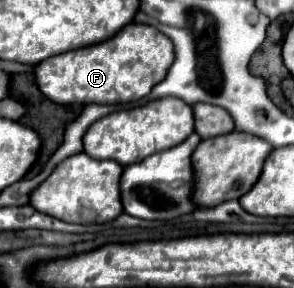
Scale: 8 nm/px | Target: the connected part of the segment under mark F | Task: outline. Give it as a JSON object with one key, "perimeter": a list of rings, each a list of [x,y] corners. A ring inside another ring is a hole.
{"perimeter":[[[132,22],[110,40],[40,62],[34,72],[38,88],[56,104],[128,104],[162,82],[172,62],[172,40],[154,26]]]}

